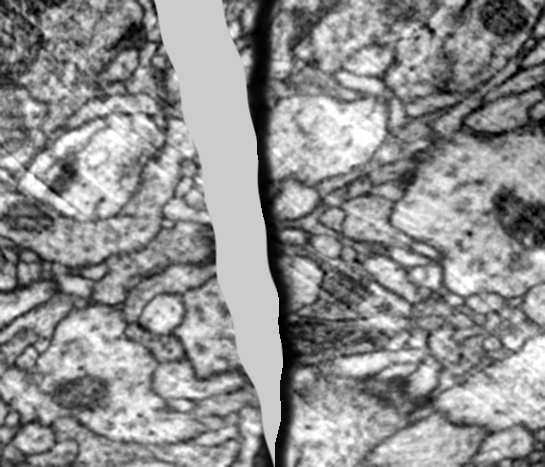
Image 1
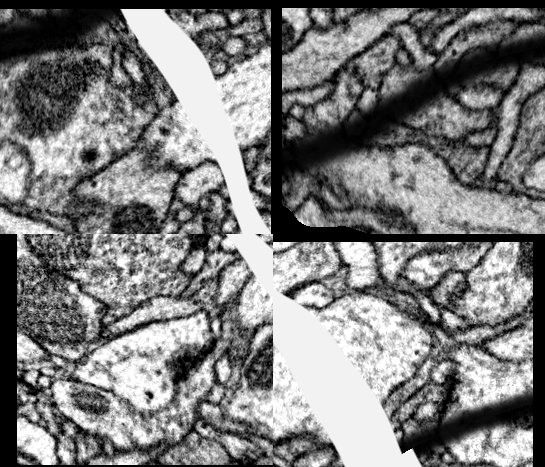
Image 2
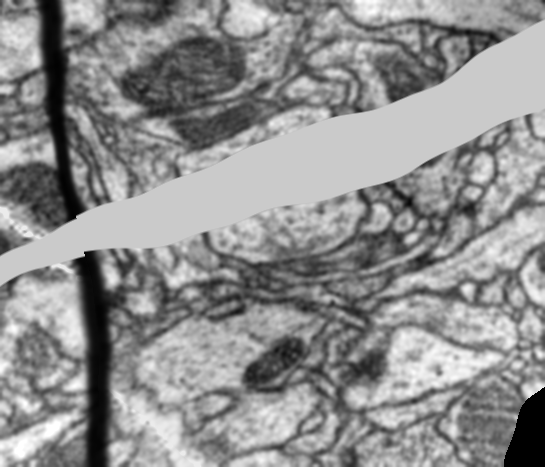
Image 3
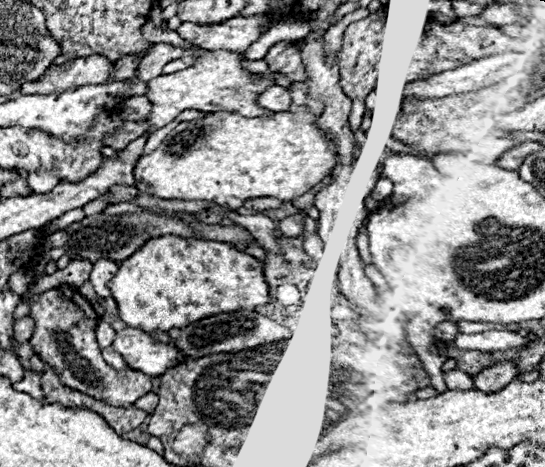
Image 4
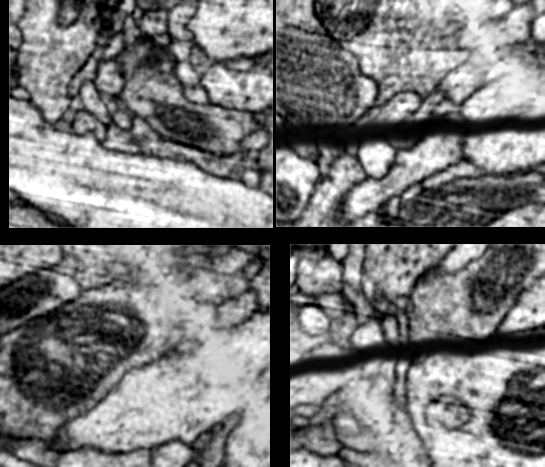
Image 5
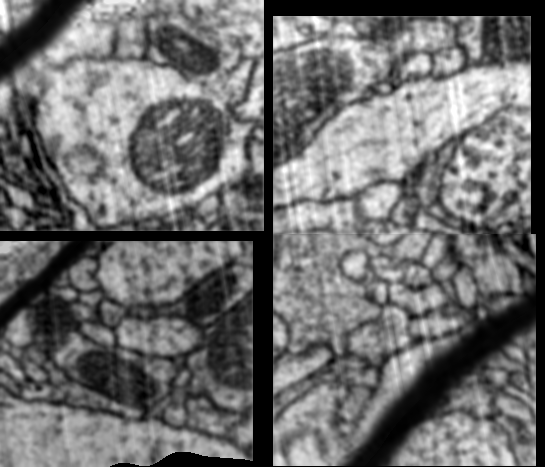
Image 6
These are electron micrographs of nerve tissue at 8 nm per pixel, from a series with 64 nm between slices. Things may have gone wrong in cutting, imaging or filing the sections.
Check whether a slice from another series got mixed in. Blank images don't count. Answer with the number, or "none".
none

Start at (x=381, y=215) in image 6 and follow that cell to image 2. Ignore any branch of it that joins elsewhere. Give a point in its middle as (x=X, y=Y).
(x=210, y=177)

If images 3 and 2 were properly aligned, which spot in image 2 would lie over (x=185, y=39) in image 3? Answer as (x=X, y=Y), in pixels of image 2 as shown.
(x=57, y=141)

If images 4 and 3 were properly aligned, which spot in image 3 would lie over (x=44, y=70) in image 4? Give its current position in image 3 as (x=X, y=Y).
(x=451, y=404)

